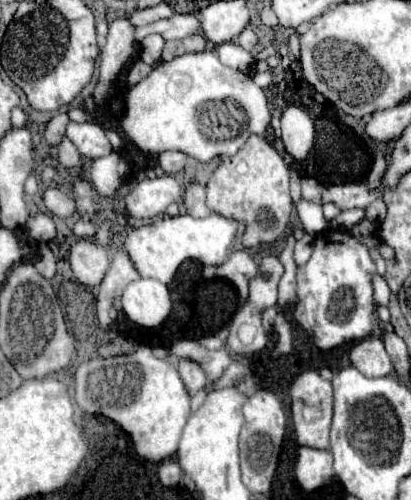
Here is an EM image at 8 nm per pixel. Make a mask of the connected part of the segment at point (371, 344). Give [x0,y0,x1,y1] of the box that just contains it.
[349,336,393,378]

